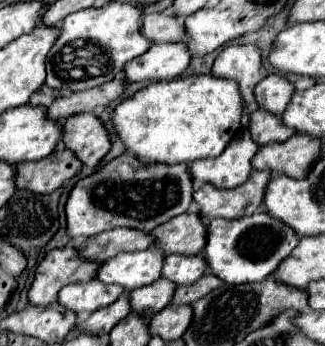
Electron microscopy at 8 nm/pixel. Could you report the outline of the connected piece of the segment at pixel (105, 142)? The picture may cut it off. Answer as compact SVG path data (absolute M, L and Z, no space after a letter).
M80 113L66 119L62 125L62 143L74 151L84 167L96 167L110 149L110 139L94 113Z

